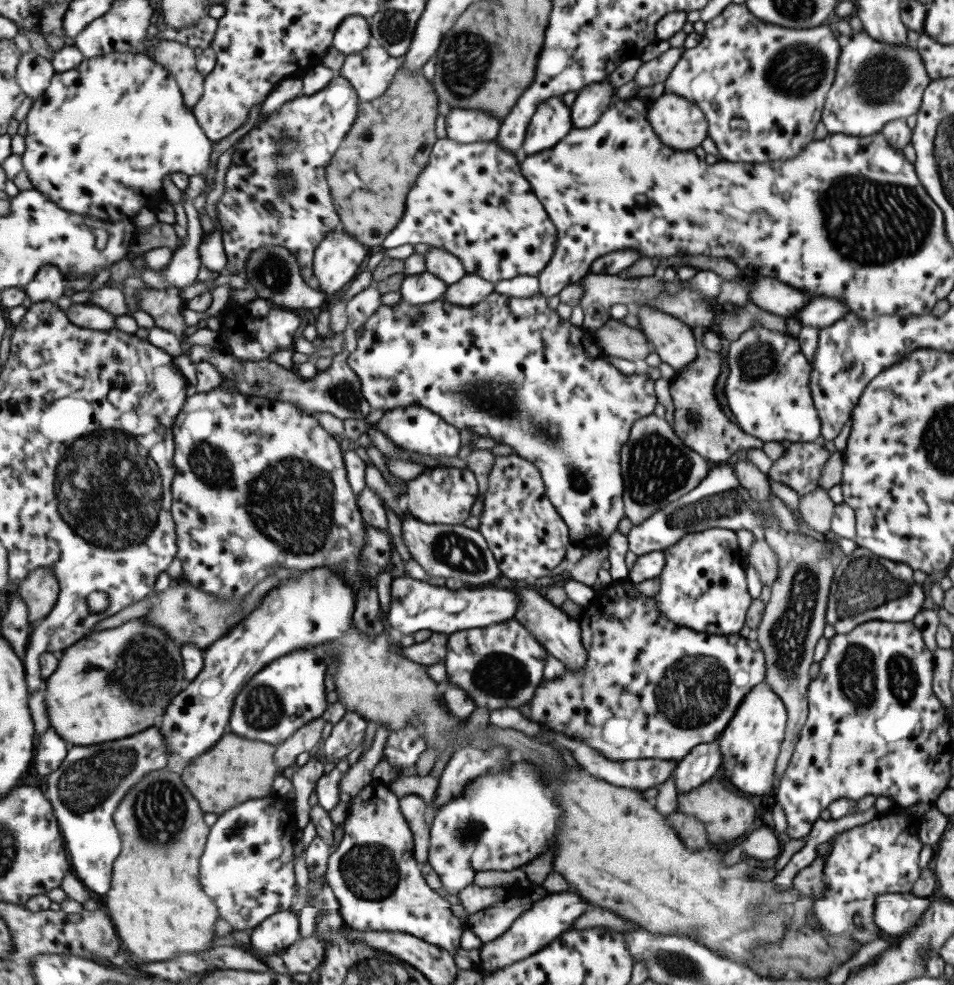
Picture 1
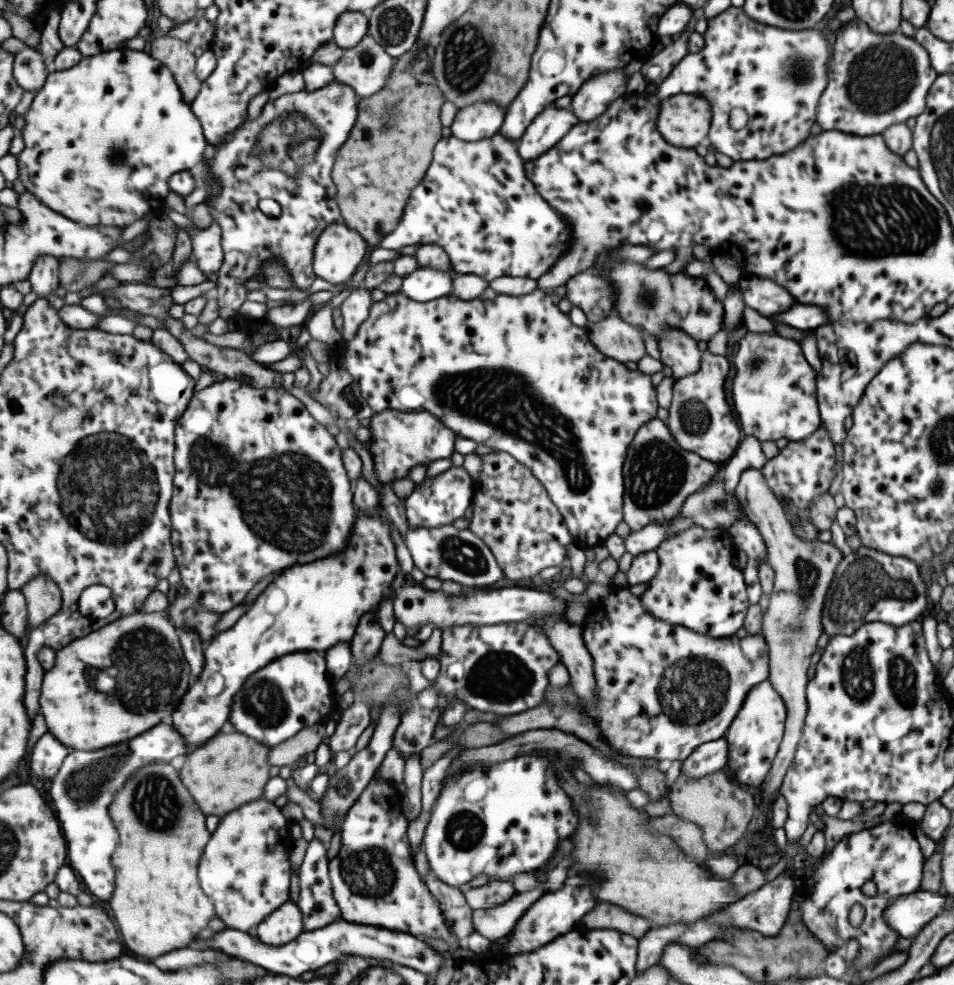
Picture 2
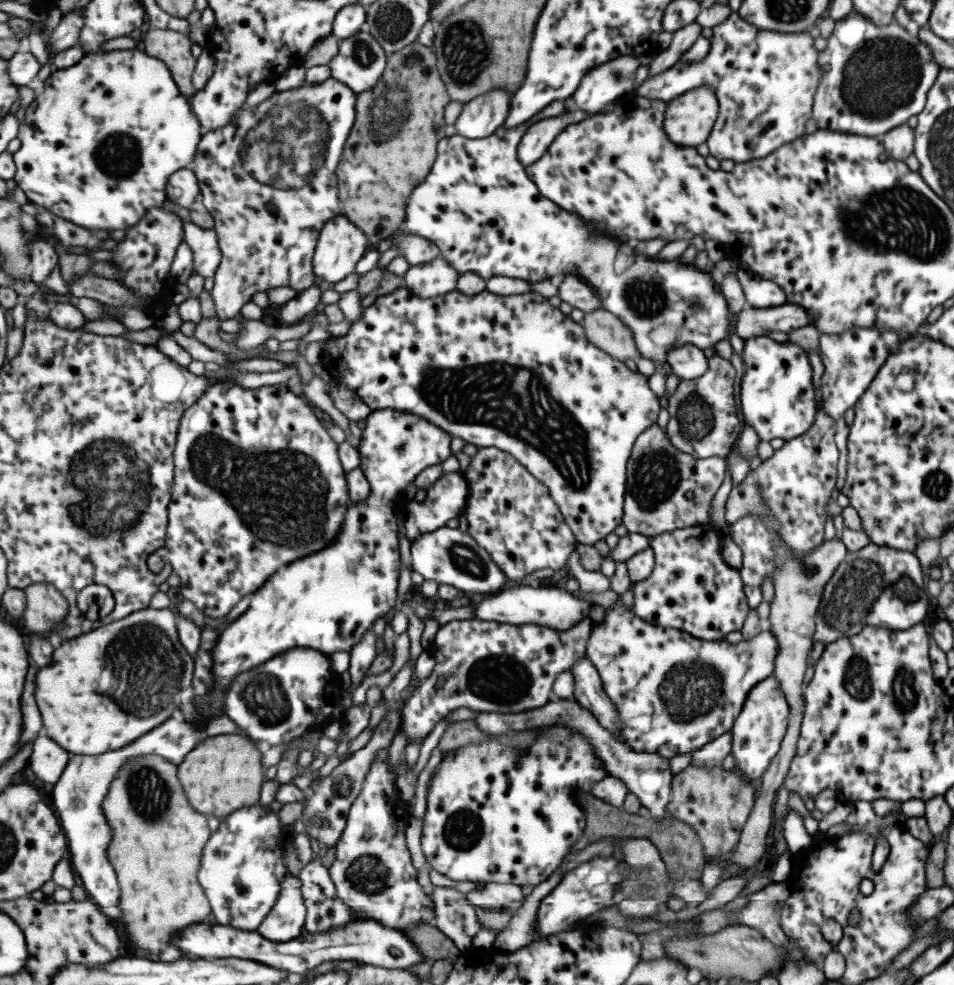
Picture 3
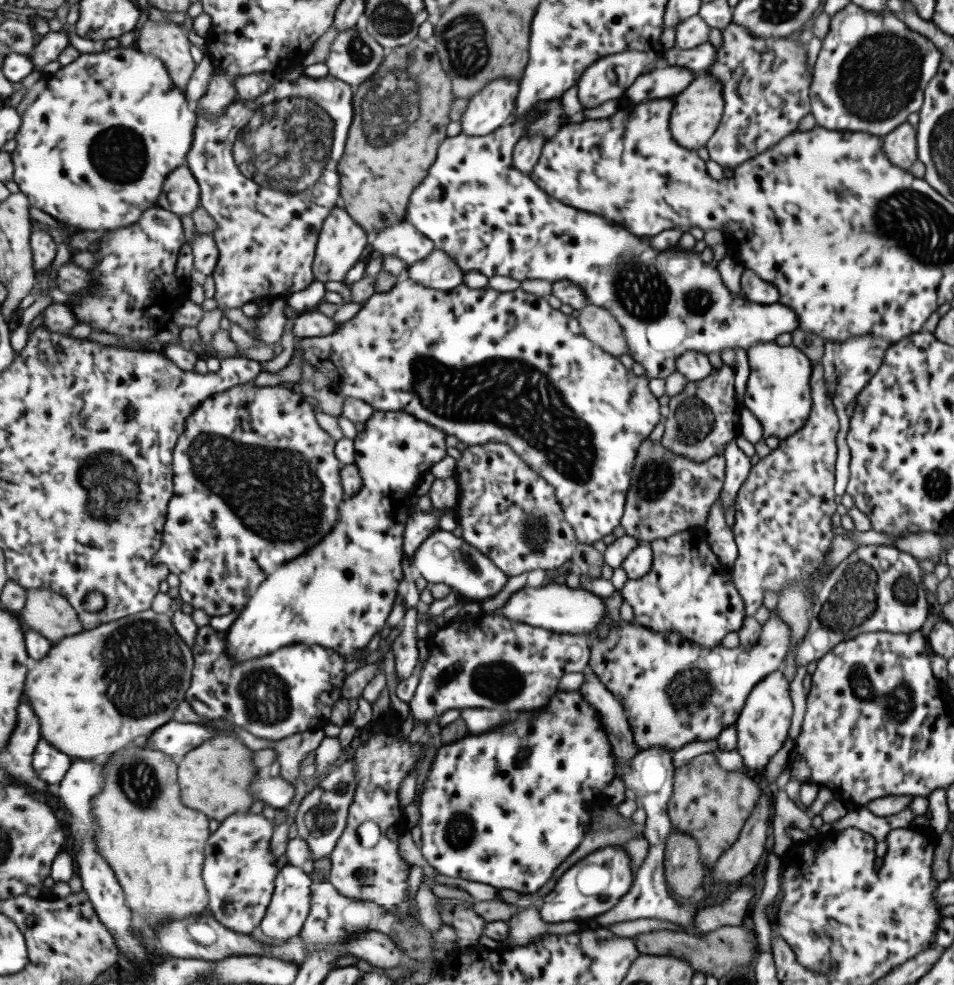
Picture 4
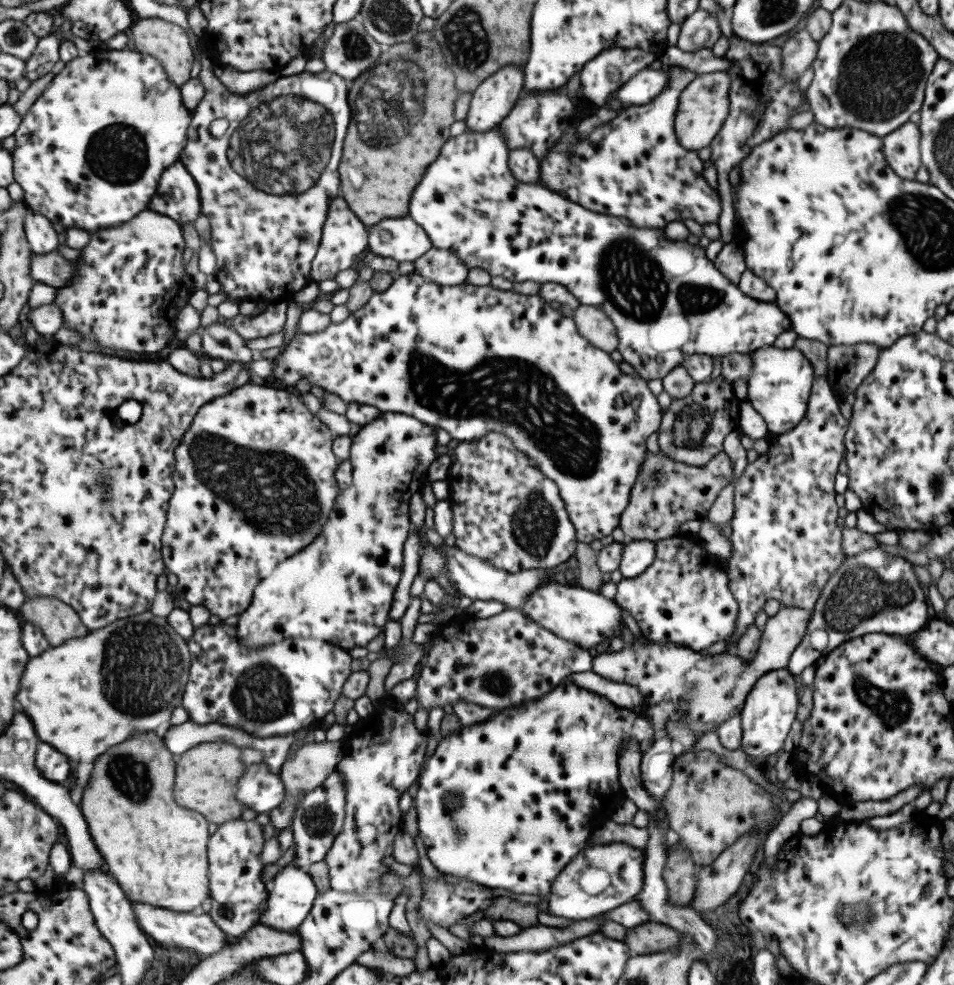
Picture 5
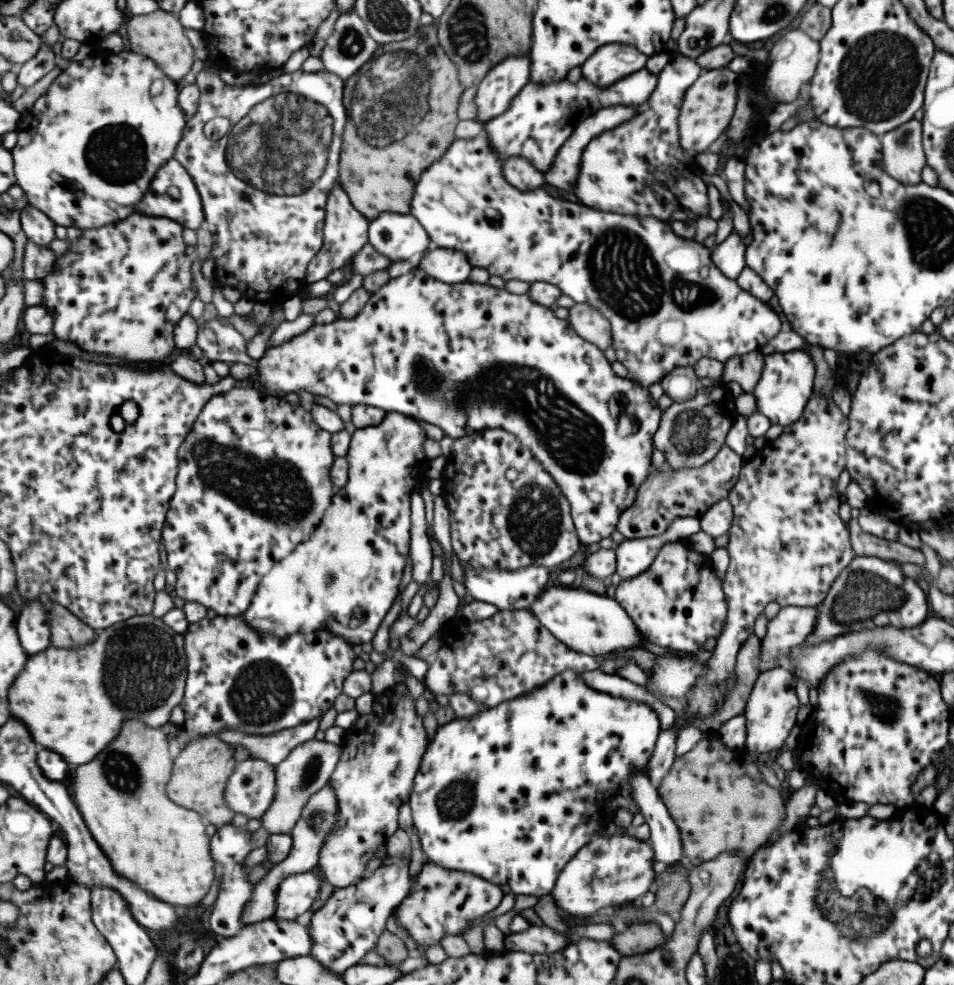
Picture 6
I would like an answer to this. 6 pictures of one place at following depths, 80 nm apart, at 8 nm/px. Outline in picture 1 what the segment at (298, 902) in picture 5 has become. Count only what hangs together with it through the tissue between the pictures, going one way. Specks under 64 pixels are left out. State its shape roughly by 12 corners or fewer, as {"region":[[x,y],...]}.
{"region":[[292,909],[250,930],[259,957],[280,953],[302,937]]}

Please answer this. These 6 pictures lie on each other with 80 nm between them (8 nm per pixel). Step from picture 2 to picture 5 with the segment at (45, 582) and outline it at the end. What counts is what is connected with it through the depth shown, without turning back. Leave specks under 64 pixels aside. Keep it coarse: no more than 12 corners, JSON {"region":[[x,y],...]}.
{"region":[[30,594],[19,611],[53,647],[91,631],[72,606]]}

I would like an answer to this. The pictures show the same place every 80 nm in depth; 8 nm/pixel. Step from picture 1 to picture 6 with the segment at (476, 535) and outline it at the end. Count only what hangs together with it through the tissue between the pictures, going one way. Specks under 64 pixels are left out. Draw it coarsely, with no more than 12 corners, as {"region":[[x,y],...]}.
{"region":[[463,567],[467,593],[499,610],[530,609],[547,567]]}

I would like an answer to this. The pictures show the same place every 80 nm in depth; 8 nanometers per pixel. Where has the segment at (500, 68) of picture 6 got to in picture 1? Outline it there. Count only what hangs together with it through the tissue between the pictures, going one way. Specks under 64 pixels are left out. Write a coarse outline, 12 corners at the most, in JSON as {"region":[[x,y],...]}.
{"region":[[453,109],[447,137],[495,141],[502,122],[479,109]]}

